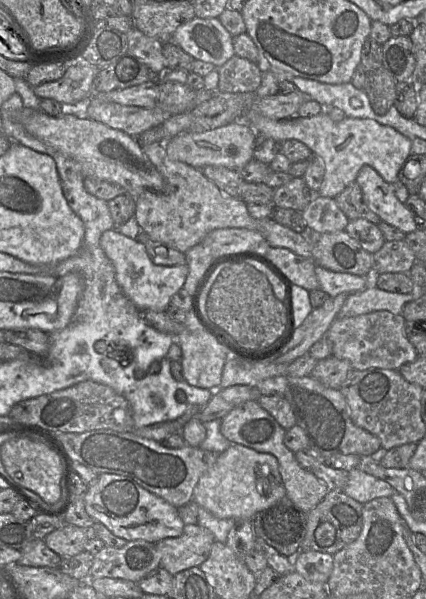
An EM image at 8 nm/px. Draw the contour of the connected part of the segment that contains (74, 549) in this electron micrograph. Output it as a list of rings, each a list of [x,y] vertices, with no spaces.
[[[64,525],[47,534],[43,541],[45,545],[61,558],[75,556],[84,551],[84,544],[91,531],[74,525]]]

